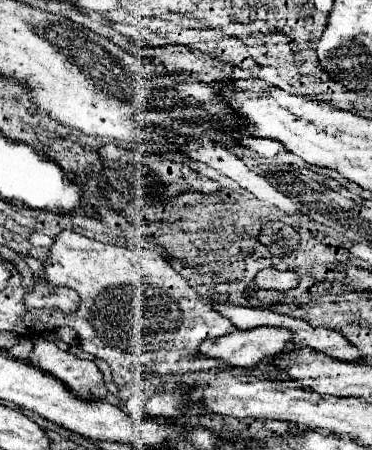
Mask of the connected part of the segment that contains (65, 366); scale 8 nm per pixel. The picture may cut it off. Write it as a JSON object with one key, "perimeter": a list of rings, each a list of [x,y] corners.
{"perimeter":[[[33,338],[33,344],[35,344],[35,348],[29,354],[29,360],[37,368],[63,380],[81,398],[97,396],[97,398],[109,400],[111,404],[117,404],[119,408],[125,410],[125,406],[113,394],[109,394],[109,390],[105,388],[103,374],[95,366],[93,360],[77,358],[71,352],[61,352],[53,342],[47,342],[43,338]]]}

